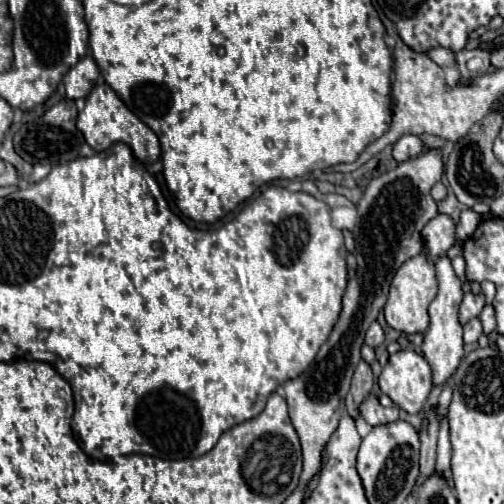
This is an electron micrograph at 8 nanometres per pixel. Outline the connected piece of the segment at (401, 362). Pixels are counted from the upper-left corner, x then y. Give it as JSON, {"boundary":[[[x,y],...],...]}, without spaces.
{"boundary":[[[399,350],[389,356],[379,376],[381,392],[387,394],[399,408],[409,414],[423,410],[433,388],[431,366],[413,350]]]}

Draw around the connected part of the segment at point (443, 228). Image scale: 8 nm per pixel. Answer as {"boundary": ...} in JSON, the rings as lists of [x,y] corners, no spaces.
{"boundary":[[[439,214],[423,228],[423,246],[431,256],[445,254],[455,244],[455,222],[447,214]]]}

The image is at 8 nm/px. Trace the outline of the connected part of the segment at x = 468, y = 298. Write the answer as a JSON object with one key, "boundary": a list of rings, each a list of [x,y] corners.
{"boundary":[[[467,292],[467,294],[463,296],[461,306],[459,306],[459,320],[461,320],[461,324],[465,324],[467,320],[479,316],[481,310],[483,310],[483,306],[485,306],[485,296],[483,296],[483,292],[481,292],[481,294]]]}

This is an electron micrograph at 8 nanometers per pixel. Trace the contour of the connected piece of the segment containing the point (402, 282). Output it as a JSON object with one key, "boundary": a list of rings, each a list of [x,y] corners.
{"boundary":[[[419,254],[415,258],[409,258],[395,274],[391,280],[387,304],[385,304],[385,320],[391,328],[405,332],[405,334],[415,334],[415,332],[425,332],[429,326],[429,314],[427,306],[437,294],[437,278],[435,278],[435,264],[425,256]]]}

